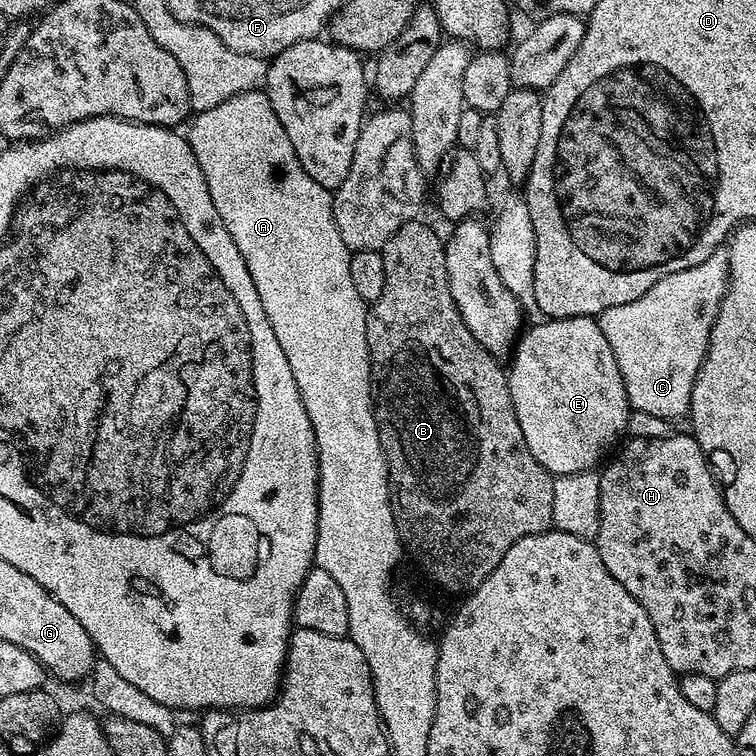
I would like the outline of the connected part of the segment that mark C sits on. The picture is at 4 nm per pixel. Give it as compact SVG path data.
M718 250L690 270L666 274L666 278L654 282L634 302L610 306L600 313L600 328L613 348L618 370L624 368L622 372L628 372L625 390L626 394L632 392L628 401L633 409L669 422L689 415L692 387L708 352L708 339L727 292L728 253Z

